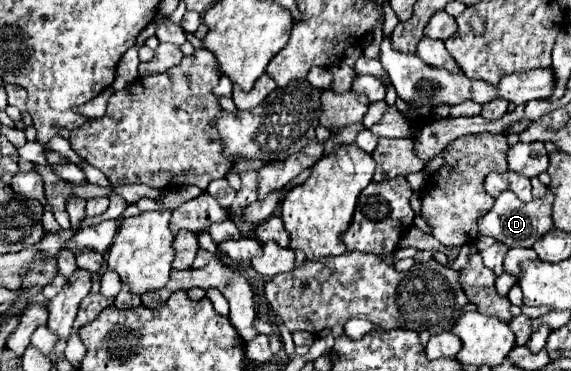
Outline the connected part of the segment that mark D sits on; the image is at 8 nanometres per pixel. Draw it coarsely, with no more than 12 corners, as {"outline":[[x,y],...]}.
{"outline":[[550,190],[528,204],[502,192],[480,234],[532,248],[554,226]]}

